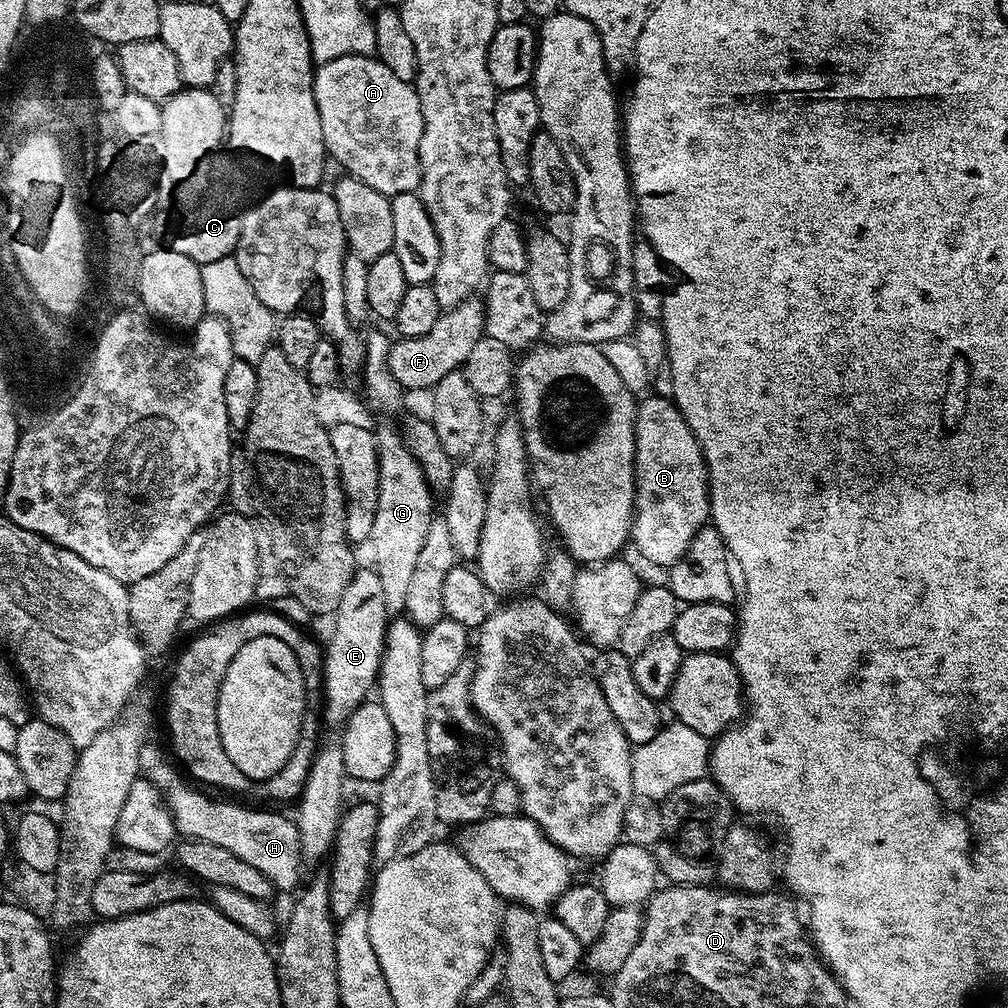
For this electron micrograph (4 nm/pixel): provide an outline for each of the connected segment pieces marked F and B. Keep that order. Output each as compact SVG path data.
M483 299L464 300L457 308L441 311L438 322L434 322L426 334L397 339L388 355L388 369L405 390L431 390L438 382L442 382L442 378L446 378L446 374L463 369L466 358L470 358L474 351L474 345L484 336Z
M653 394L645 395L643 399L639 401L636 410L636 510L632 514L630 540L633 545L636 543L636 548L640 551L642 559L649 560L652 564L657 564L661 570L667 570L680 561L682 554L686 554L690 542L694 542L694 534L698 534L698 530L709 523L708 469L704 467L704 455L700 449L700 443L694 438L690 426L686 422L686 418L682 418L682 414L677 410L675 403L673 403L667 395L664 395L665 397L652 395Z

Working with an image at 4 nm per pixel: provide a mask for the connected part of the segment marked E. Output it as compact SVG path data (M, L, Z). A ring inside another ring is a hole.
M367 566L357 567L355 574L350 578L350 586L346 586L346 594L342 594L342 602L338 602L334 613L334 619L336 621L332 624L332 637L328 640L328 648L326 644L326 651L323 653L324 658L324 699L322 701L322 720L326 725L336 724L336 726L342 726L350 718L350 714L354 714L354 710L359 704L365 703L369 699L368 691L375 689L378 684L378 677L380 674L380 663L384 657L384 639L388 637L388 626L390 623L390 617L386 610L386 594L382 594L382 581L378 578L375 567Z

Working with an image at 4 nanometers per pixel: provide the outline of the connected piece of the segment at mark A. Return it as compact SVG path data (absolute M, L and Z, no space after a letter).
M375 55L370 56L343 56L334 58L332 62L319 65L312 73L312 89L314 90L314 106L318 106L318 122L322 122L322 138L324 139L324 150L329 157L332 156L344 167L343 171L347 175L358 178L366 186L374 186L383 196L389 198L402 194L403 192L416 192L420 186L420 155L418 146L422 142L422 130L424 129L424 119L422 118L422 106L416 93L415 87L411 83L403 81L397 77L382 61Z

